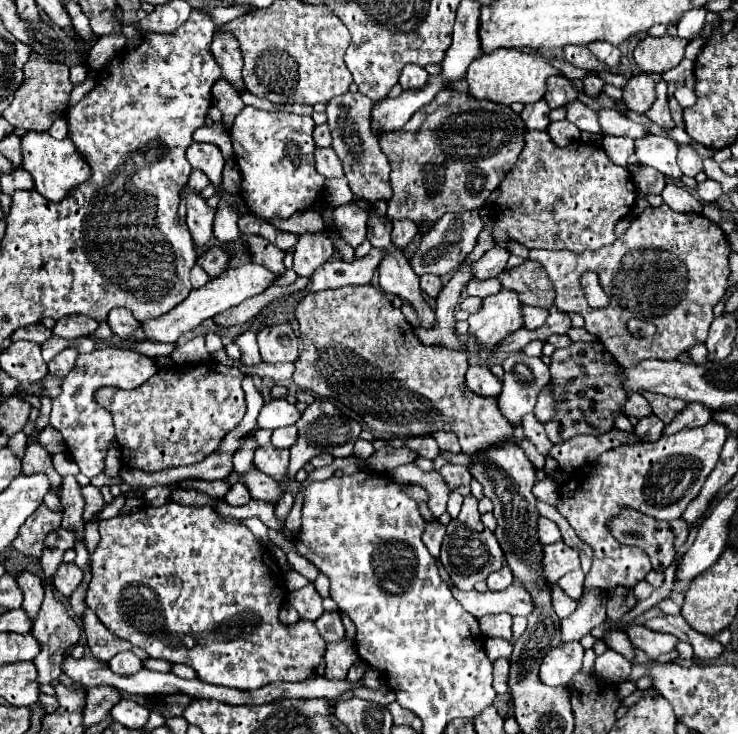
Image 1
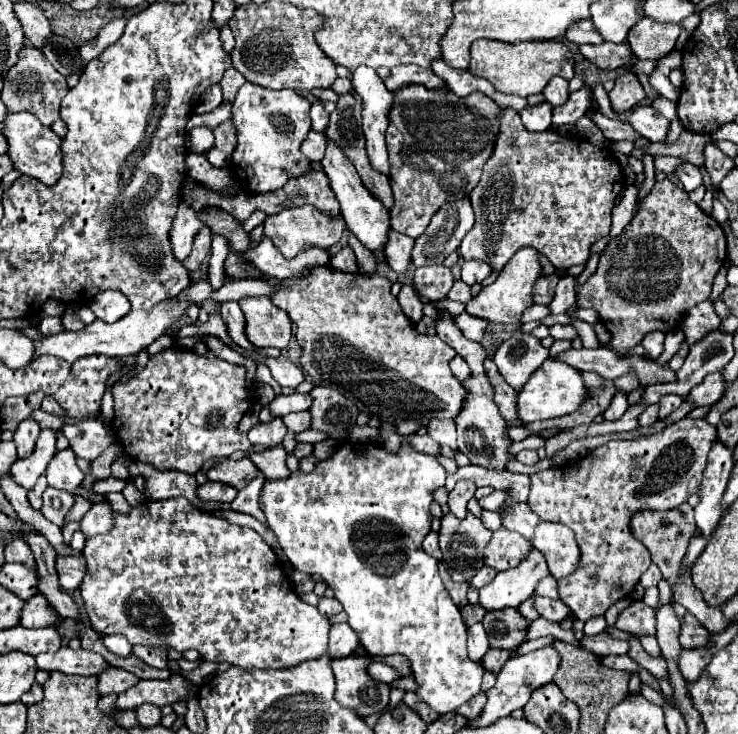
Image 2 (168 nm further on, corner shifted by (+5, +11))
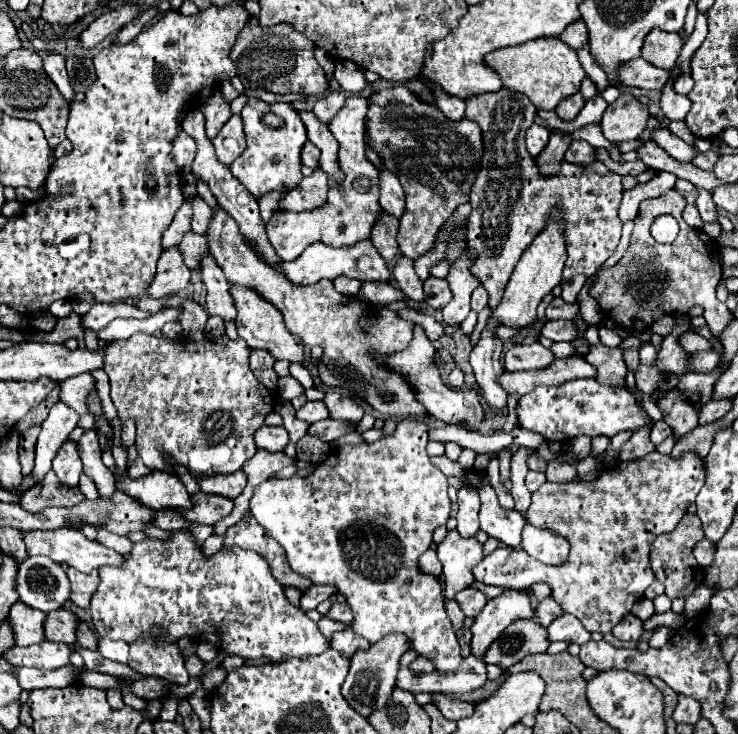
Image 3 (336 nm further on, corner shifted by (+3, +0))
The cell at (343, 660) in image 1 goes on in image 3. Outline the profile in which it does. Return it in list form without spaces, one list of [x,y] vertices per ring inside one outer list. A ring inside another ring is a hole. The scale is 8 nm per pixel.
[[[348,624],[342,632],[336,632],[332,636],[332,642],[330,646],[334,650],[338,650],[340,654],[344,654],[346,658],[352,658],[352,654],[358,650],[358,648],[370,648],[370,642],[364,638],[364,636],[358,636],[352,632],[352,626]]]

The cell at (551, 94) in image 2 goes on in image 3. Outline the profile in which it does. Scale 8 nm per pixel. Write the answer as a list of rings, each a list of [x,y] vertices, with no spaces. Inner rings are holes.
[[[574,94],[574,96],[566,98],[566,100],[562,100],[562,104],[558,104],[556,114],[558,114],[560,120],[570,122],[570,120],[574,120],[578,116],[578,112],[584,108],[584,104],[586,104],[586,100],[582,98],[582,94]]]

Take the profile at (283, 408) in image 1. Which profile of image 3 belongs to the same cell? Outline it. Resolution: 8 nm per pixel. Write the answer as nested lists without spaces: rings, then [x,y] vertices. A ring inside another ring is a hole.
[[[306,402],[300,410],[296,410],[296,416],[300,420],[306,420],[306,422],[318,422],[318,420],[326,420],[330,418],[328,414],[328,408],[324,402]]]

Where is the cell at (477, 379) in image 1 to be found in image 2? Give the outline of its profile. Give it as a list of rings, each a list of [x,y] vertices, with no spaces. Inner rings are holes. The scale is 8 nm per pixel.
[[[456,355],[452,361],[450,361],[450,369],[452,373],[460,379],[460,381],[466,381],[470,377],[470,369],[468,369],[468,363],[464,361],[464,357]]]

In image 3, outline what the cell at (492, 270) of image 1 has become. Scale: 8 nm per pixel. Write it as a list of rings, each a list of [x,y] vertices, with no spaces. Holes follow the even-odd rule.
[[[478,286],[474,292],[472,292],[472,310],[474,312],[482,312],[488,304],[488,292],[484,290],[484,286]]]

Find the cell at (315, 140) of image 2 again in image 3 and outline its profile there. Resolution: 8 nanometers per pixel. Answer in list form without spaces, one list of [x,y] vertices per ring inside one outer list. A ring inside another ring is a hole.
[[[306,142],[304,148],[302,148],[302,154],[300,154],[300,160],[302,160],[304,166],[316,168],[318,166],[318,160],[320,160],[320,150],[312,142]]]

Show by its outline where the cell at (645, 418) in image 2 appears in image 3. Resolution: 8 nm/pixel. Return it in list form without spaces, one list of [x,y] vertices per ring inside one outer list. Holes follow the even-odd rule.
[[[654,422],[652,426],[652,434],[650,434],[650,440],[658,446],[664,438],[668,438],[672,434],[672,428],[666,424],[666,422]]]

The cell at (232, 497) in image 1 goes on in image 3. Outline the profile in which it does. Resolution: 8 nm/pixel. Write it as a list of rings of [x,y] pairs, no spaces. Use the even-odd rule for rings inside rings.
[[[198,492],[190,496],[192,508],[190,510],[178,510],[188,522],[198,522],[198,524],[216,524],[224,516],[228,516],[234,508],[234,502],[226,496],[216,496],[216,494],[206,494]]]

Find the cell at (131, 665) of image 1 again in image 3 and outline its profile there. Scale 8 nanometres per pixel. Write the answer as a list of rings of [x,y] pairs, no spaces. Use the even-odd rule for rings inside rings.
[[[98,638],[98,652],[108,660],[128,664],[128,644],[122,644],[118,640],[102,640],[102,638]]]

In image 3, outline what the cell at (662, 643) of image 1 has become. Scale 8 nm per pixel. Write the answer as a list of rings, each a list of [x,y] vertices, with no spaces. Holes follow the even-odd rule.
[[[626,614],[614,628],[612,628],[612,634],[618,638],[618,640],[640,640],[642,636],[642,620],[636,618],[634,614]]]

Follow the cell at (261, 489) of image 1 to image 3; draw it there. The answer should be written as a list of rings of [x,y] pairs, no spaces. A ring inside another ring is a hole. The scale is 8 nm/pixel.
[[[238,470],[238,472],[232,472],[230,476],[202,476],[202,480],[198,480],[198,486],[206,494],[236,498],[246,486],[246,474]]]

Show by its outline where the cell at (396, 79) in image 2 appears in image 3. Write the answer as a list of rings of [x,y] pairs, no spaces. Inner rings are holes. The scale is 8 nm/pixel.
[[[434,88],[432,94],[434,94],[434,98],[436,98],[438,108],[444,112],[446,118],[450,118],[450,120],[454,120],[454,122],[458,122],[458,120],[464,118],[464,102],[462,102],[462,100],[458,100],[458,98],[454,98],[454,96],[448,96],[448,94],[444,94],[444,92],[438,90],[438,88]]]

